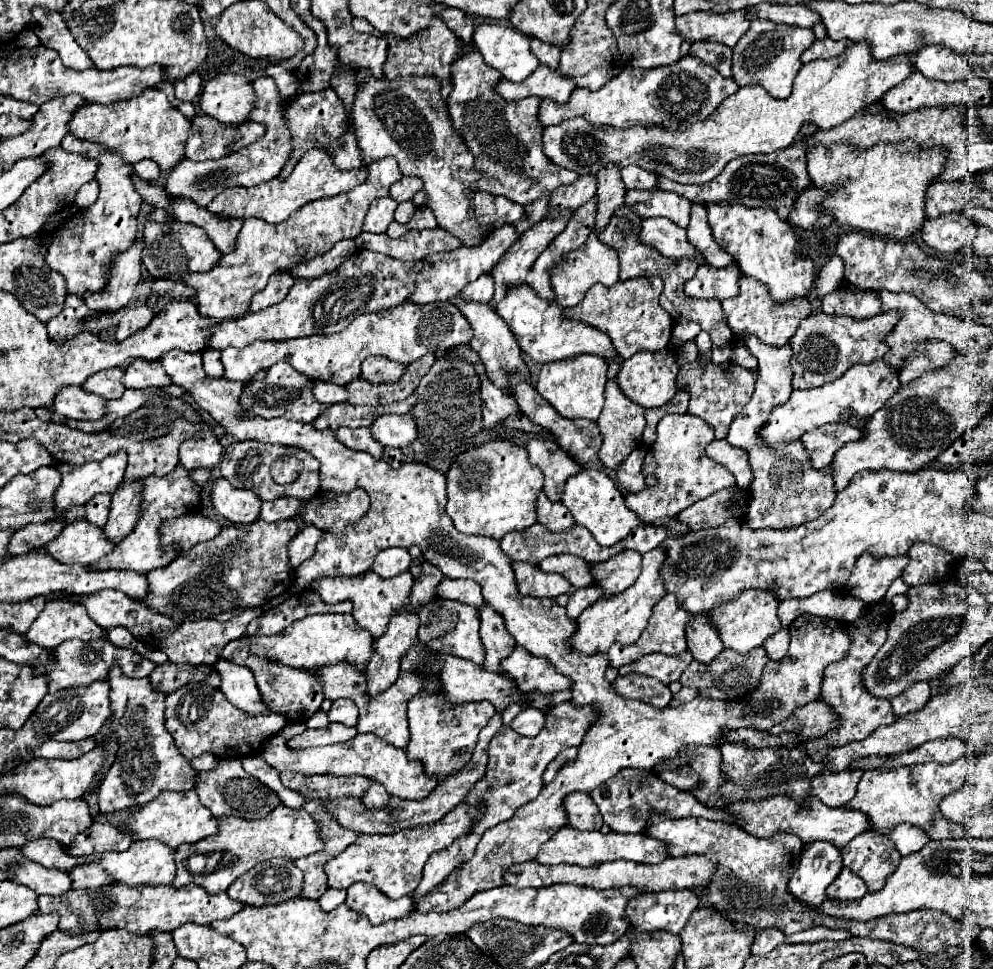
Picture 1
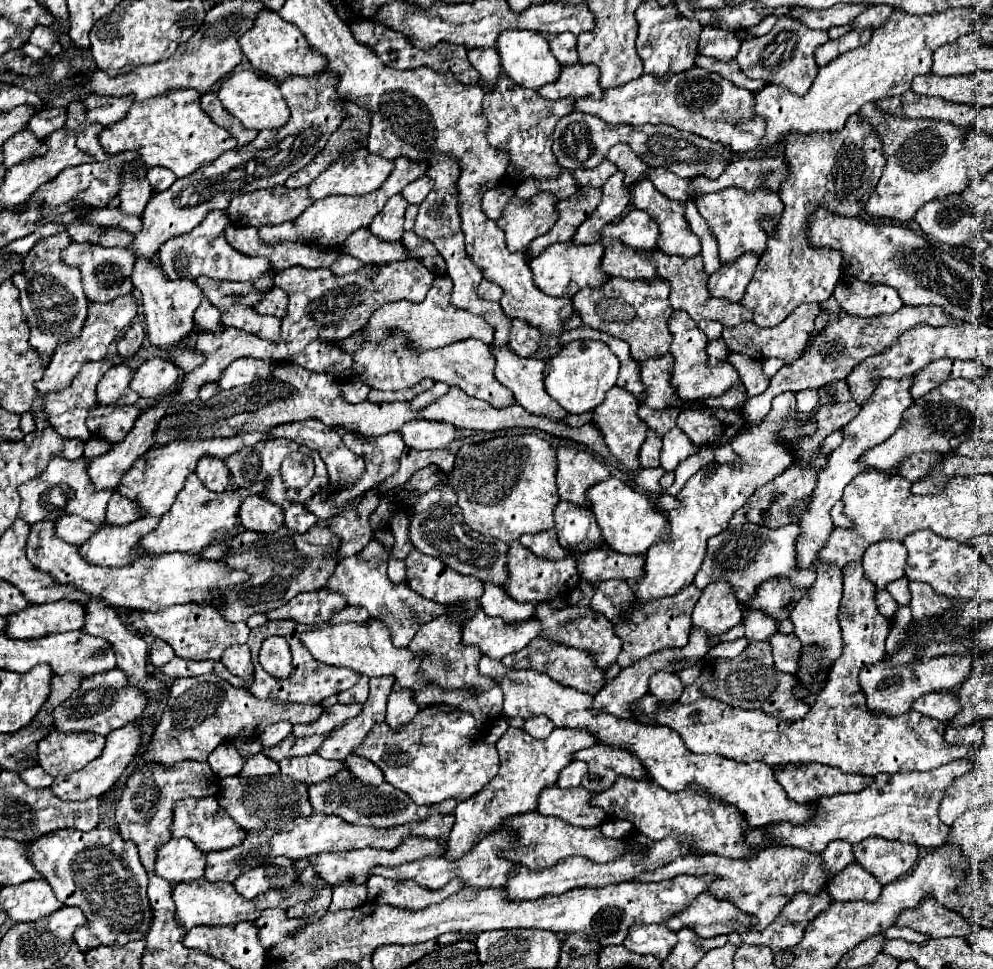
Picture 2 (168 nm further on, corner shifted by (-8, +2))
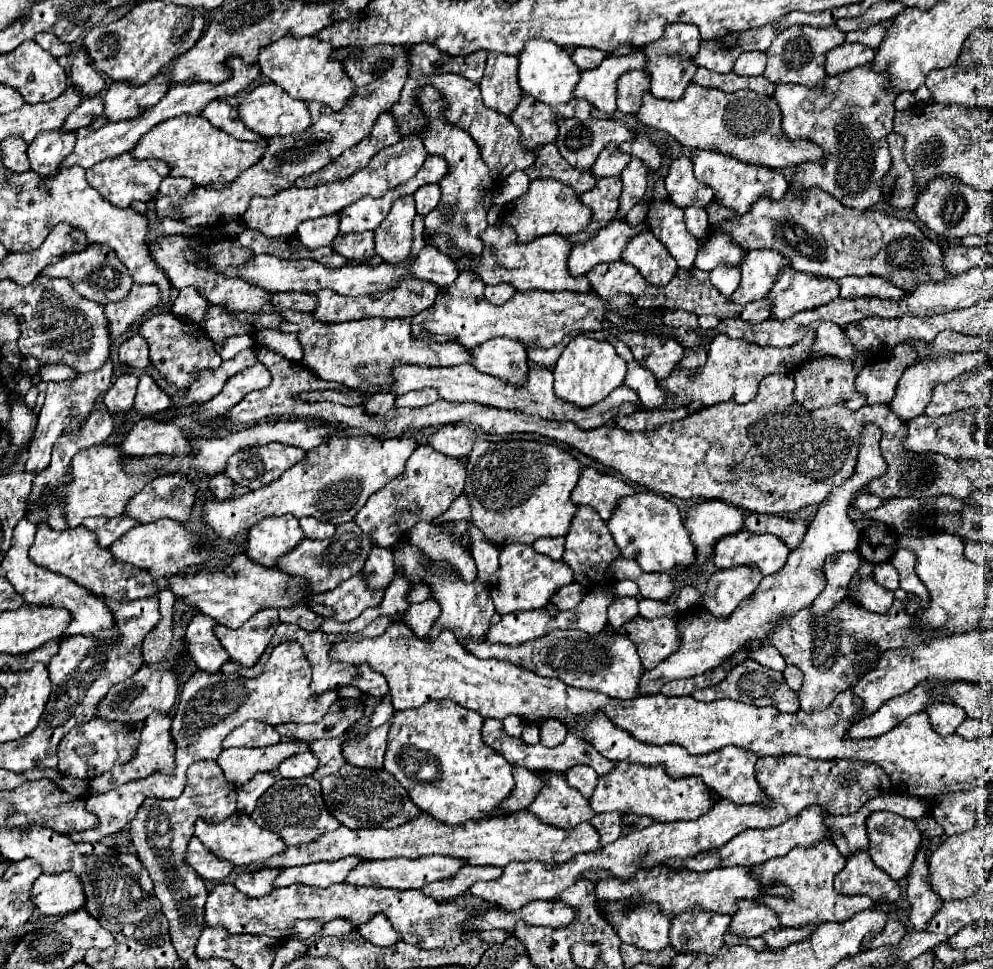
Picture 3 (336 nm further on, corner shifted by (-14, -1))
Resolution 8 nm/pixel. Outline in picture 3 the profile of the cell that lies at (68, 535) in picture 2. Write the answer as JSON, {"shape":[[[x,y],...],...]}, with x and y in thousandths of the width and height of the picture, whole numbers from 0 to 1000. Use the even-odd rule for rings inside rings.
{"shape":[[[121,531],[121,534],[115,534],[115,536],[111,536],[111,534],[91,534],[91,536],[85,536],[83,542],[99,552],[101,564],[111,564],[127,548],[137,544],[139,538],[129,534],[129,531]]]}

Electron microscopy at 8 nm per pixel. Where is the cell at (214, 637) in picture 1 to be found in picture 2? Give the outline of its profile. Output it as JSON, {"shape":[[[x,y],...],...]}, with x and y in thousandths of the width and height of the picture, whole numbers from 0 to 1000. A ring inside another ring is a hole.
{"shape":[[[181,623],[181,625],[169,625],[159,632],[143,632],[133,630],[129,634],[129,640],[135,650],[139,650],[147,660],[161,658],[167,665],[173,667],[175,675],[185,681],[222,681],[228,669],[248,665],[252,648],[248,642],[228,642],[216,625],[209,623]]]}

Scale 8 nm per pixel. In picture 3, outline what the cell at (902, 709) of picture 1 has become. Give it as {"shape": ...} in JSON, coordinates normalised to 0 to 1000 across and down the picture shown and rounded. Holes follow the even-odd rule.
{"shape":[[[941,725],[935,728],[933,736],[937,738],[937,746],[945,759],[959,759],[963,750],[973,742],[973,734],[963,730],[961,725]]]}

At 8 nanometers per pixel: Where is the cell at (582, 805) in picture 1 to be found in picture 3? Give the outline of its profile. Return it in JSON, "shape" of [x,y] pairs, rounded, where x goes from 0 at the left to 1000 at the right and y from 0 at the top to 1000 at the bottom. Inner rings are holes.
{"shape":[[[548,796],[546,802],[548,802],[548,812],[540,820],[538,831],[530,833],[546,849],[572,856],[588,847],[594,847],[600,841],[594,829],[584,820],[584,816],[576,814],[570,808],[570,802],[566,798]]]}

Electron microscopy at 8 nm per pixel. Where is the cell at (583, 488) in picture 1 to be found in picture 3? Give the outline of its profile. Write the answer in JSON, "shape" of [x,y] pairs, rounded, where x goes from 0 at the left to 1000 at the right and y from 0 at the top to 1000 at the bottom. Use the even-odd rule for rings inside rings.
{"shape":[[[661,509],[628,513],[610,542],[624,564],[626,575],[642,579],[642,583],[653,591],[673,591],[679,589],[679,585],[689,585],[687,589],[693,589],[701,581],[701,564],[687,540],[683,523]]]}

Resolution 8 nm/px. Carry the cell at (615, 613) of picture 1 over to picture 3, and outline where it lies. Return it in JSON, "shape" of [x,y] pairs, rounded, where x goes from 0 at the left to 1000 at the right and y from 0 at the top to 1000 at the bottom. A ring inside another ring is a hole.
{"shape":[[[731,517],[703,519],[693,527],[689,538],[703,573],[717,573],[717,567],[725,554],[743,550],[747,546],[747,527]]]}

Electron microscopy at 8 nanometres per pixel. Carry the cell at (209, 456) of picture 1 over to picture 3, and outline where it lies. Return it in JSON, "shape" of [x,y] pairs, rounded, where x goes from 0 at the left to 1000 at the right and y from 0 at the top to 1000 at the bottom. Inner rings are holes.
{"shape":[[[220,488],[211,494],[211,507],[218,515],[226,517],[226,515],[232,515],[234,513],[234,507],[236,507],[236,498],[234,494],[230,494],[230,490],[226,488]]]}

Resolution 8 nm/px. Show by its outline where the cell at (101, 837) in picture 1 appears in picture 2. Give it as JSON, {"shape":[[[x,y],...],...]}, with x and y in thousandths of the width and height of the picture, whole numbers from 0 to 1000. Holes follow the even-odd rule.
{"shape":[[[95,854],[91,859],[81,857],[62,857],[62,859],[50,859],[46,863],[40,863],[30,871],[30,885],[32,892],[42,900],[42,904],[52,914],[56,927],[64,935],[79,935],[85,945],[87,954],[83,958],[77,958],[75,972],[83,982],[91,978],[99,978],[105,974],[127,974],[129,970],[145,968],[153,954],[153,939],[147,925],[147,912],[149,904],[145,894],[139,888],[139,875],[133,869],[123,867],[119,857],[113,854]]]}

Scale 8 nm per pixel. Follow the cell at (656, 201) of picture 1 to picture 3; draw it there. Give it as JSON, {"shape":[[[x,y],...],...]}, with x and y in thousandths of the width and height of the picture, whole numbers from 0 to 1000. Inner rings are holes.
{"shape":[[[659,205],[655,207],[655,218],[651,226],[659,245],[673,257],[681,267],[685,278],[695,278],[703,261],[703,247],[691,236],[689,216],[675,207]]]}

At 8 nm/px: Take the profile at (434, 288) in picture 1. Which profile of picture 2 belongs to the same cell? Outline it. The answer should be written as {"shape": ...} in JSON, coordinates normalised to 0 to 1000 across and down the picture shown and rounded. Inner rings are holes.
{"shape":[[[552,198],[538,202],[536,206],[518,206],[508,215],[499,229],[509,237],[510,252],[514,260],[528,258],[540,244],[550,241],[560,227],[560,204]]]}

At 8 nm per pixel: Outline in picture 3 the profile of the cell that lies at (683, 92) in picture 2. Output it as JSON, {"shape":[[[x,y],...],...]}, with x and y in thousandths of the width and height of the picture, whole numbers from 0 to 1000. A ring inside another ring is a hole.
{"shape":[[[697,86],[693,88],[689,102],[683,104],[661,102],[653,96],[647,102],[647,110],[640,123],[651,131],[659,131],[675,137],[689,152],[697,152],[697,154],[719,152],[757,170],[790,174],[790,172],[802,172],[808,168],[822,168],[830,164],[830,158],[822,148],[814,143],[796,146],[788,137],[783,106],[777,100],[765,98],[755,92],[747,92],[741,96],[727,96],[721,92],[701,90]]]}

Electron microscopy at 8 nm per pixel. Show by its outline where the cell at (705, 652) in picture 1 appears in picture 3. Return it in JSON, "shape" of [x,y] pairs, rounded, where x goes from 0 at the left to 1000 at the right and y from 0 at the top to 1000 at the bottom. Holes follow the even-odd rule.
{"shape":[[[757,583],[725,587],[711,604],[709,626],[713,626],[717,635],[735,635],[751,616],[759,612],[767,598],[769,593]]]}

